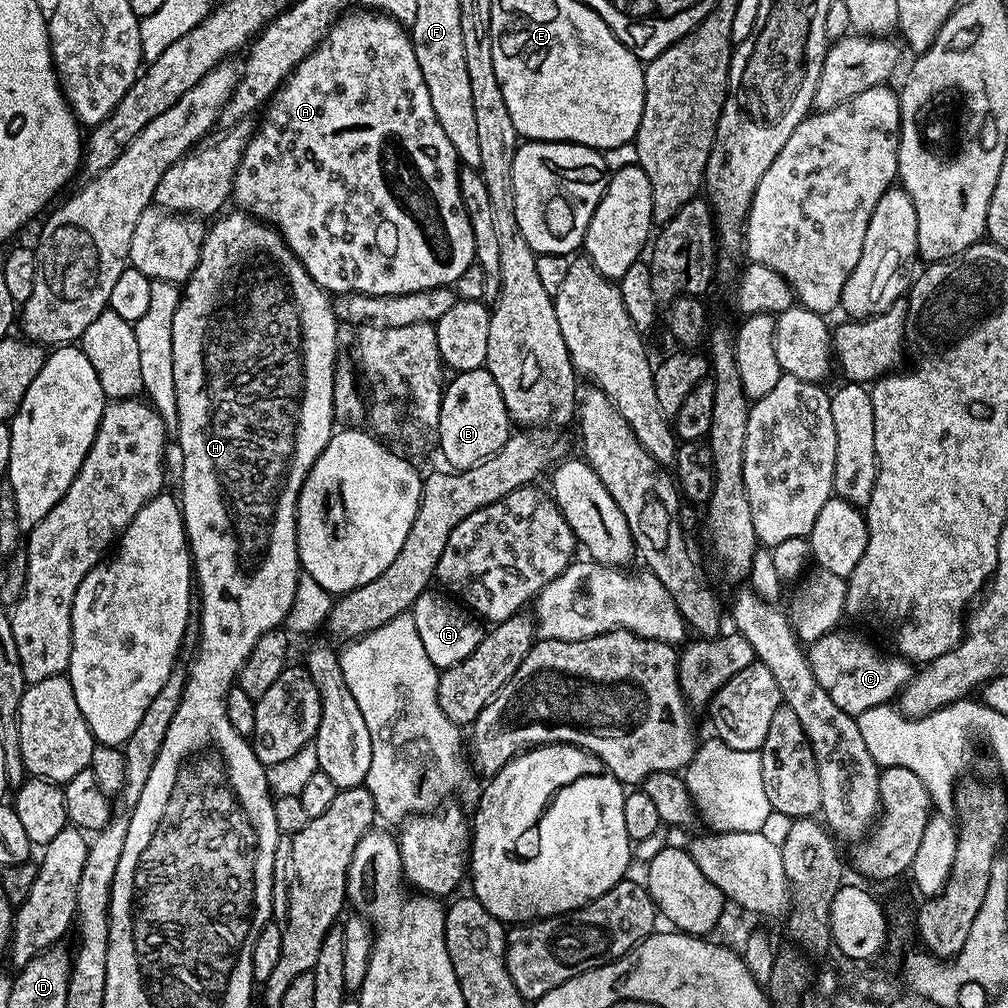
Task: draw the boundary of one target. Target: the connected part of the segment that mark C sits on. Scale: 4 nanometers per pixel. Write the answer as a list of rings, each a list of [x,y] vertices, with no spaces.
[[[840,631],[827,632],[807,649],[808,661],[814,670],[814,678],[818,678],[818,686],[834,698],[840,709],[854,717],[860,716],[862,710],[870,710],[870,706],[892,704],[912,680],[913,665],[899,654],[888,657],[886,653],[879,652],[856,632]]]

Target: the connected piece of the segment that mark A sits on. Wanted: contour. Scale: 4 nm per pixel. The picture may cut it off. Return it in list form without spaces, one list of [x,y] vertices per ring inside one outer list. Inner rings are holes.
[[[353,10],[345,11],[334,23],[327,36],[322,38],[322,42],[306,57],[296,68],[292,70],[291,76],[284,81],[283,85],[276,90],[276,95],[272,97],[263,113],[264,121],[258,124],[258,131],[248,140],[246,150],[242,154],[242,162],[234,174],[234,186],[232,187],[231,199],[236,200],[235,207],[241,212],[248,213],[249,216],[255,216],[257,220],[262,220],[266,224],[271,224],[280,237],[290,246],[290,250],[302,262],[302,266],[314,278],[314,282],[319,288],[324,289],[329,294],[343,294],[345,292],[361,292],[371,296],[397,296],[398,294],[414,294],[418,290],[430,290],[431,288],[446,288],[455,285],[458,278],[462,278],[462,270],[466,266],[474,263],[476,255],[474,254],[474,230],[470,228],[470,218],[462,204],[462,194],[460,193],[460,170],[461,162],[456,157],[454,146],[450,146],[450,138],[446,138],[446,130],[438,126],[438,118],[434,114],[434,106],[430,106],[430,90],[426,90],[426,82],[422,78],[422,70],[418,66],[418,58],[414,58],[414,46],[409,29],[405,25],[392,20],[383,12],[374,12],[371,10]]]

